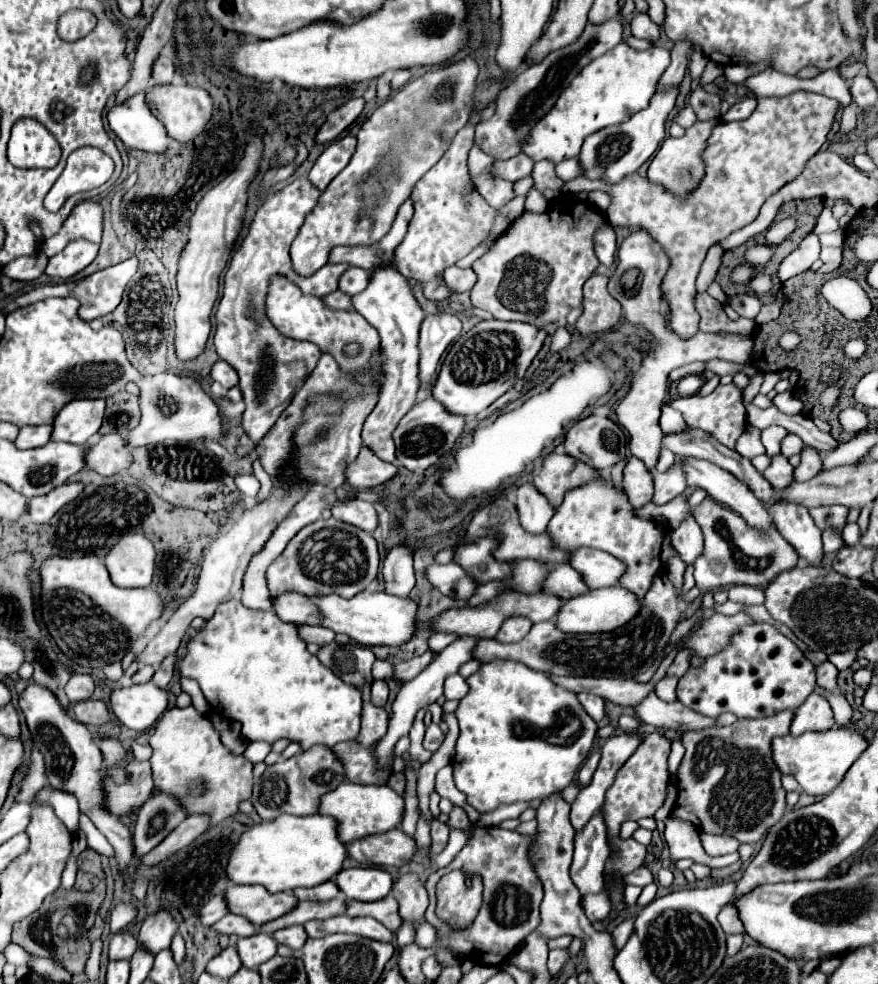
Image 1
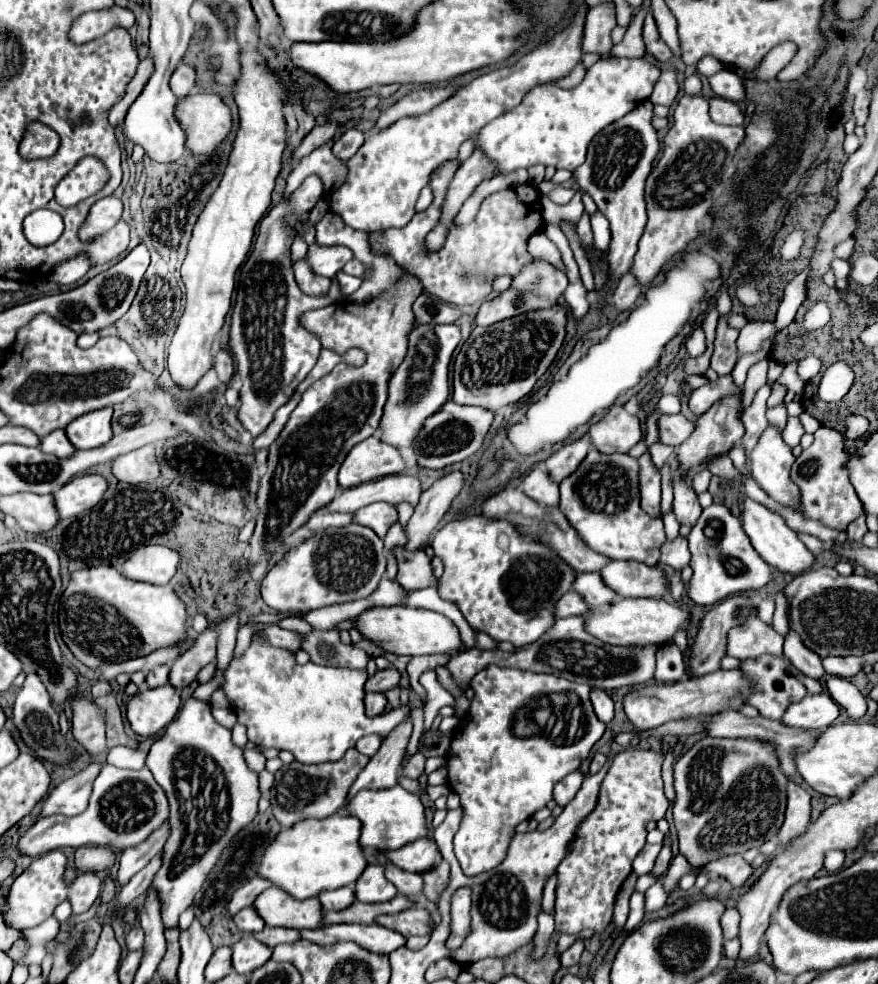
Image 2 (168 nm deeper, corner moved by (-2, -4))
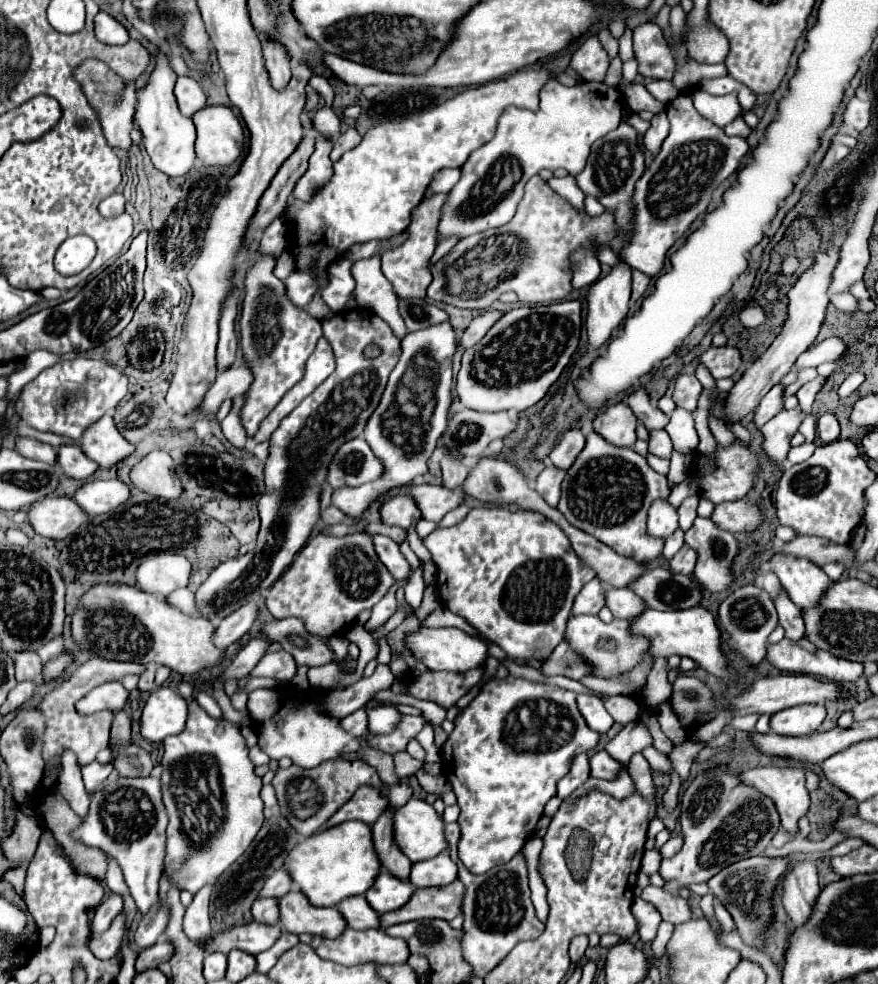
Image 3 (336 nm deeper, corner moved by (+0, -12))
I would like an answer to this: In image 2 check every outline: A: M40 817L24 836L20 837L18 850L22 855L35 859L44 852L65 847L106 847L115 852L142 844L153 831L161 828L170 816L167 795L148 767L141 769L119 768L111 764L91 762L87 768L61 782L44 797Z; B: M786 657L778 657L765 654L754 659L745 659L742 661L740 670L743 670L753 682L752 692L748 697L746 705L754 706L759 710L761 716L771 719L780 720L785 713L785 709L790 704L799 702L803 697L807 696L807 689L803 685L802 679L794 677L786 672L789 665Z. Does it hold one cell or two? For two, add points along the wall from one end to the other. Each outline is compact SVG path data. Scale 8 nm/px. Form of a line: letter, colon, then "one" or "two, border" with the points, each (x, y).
A: two, border (103, 764), (91, 784), (91, 793), (82, 811), (71, 816), (51, 813), (40, 817)
B: one

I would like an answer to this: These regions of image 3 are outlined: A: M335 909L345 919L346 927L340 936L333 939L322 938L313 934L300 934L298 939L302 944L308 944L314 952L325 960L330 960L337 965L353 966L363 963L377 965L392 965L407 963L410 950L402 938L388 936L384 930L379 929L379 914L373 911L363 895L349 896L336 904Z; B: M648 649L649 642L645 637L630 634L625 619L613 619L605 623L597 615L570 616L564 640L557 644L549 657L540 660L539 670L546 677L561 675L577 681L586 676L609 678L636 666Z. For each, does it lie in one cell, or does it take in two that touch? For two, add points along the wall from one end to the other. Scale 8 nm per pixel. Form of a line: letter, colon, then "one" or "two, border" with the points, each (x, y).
A: two, border (346, 927), (362, 929), (378, 929)
B: two, border (564, 639), (590, 661), (595, 675)

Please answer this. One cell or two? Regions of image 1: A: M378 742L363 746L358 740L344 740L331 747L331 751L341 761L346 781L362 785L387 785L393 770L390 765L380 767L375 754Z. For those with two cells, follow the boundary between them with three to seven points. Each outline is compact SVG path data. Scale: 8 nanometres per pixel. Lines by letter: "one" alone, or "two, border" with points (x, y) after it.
A: one

